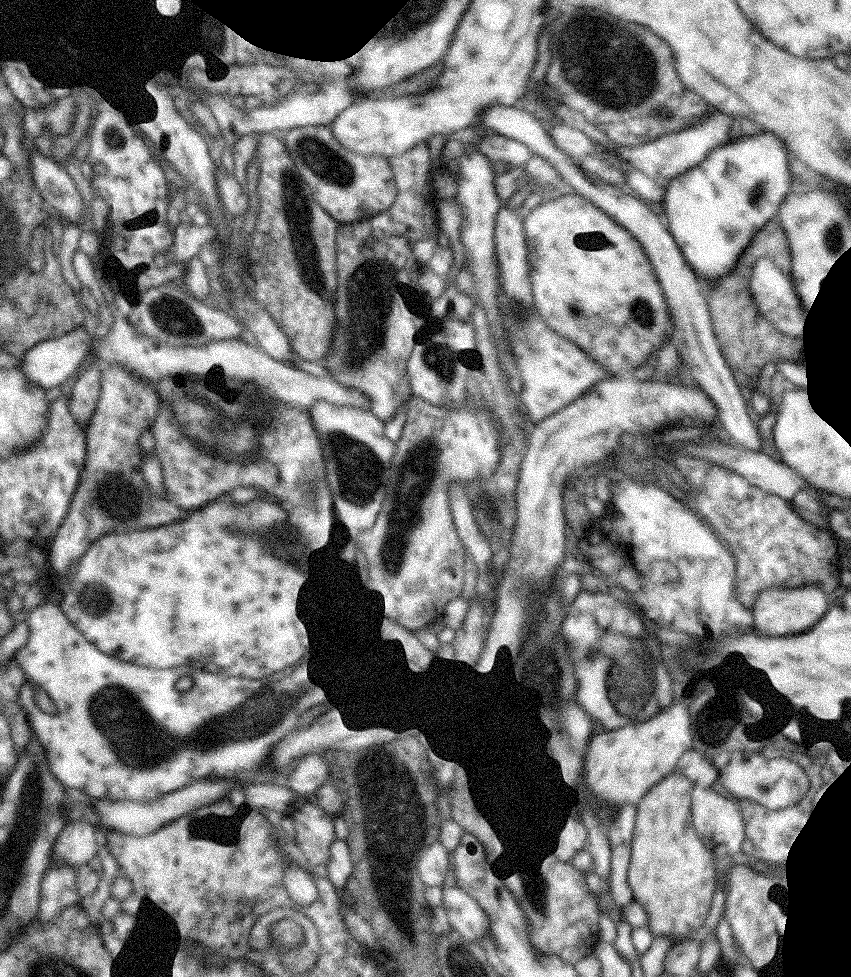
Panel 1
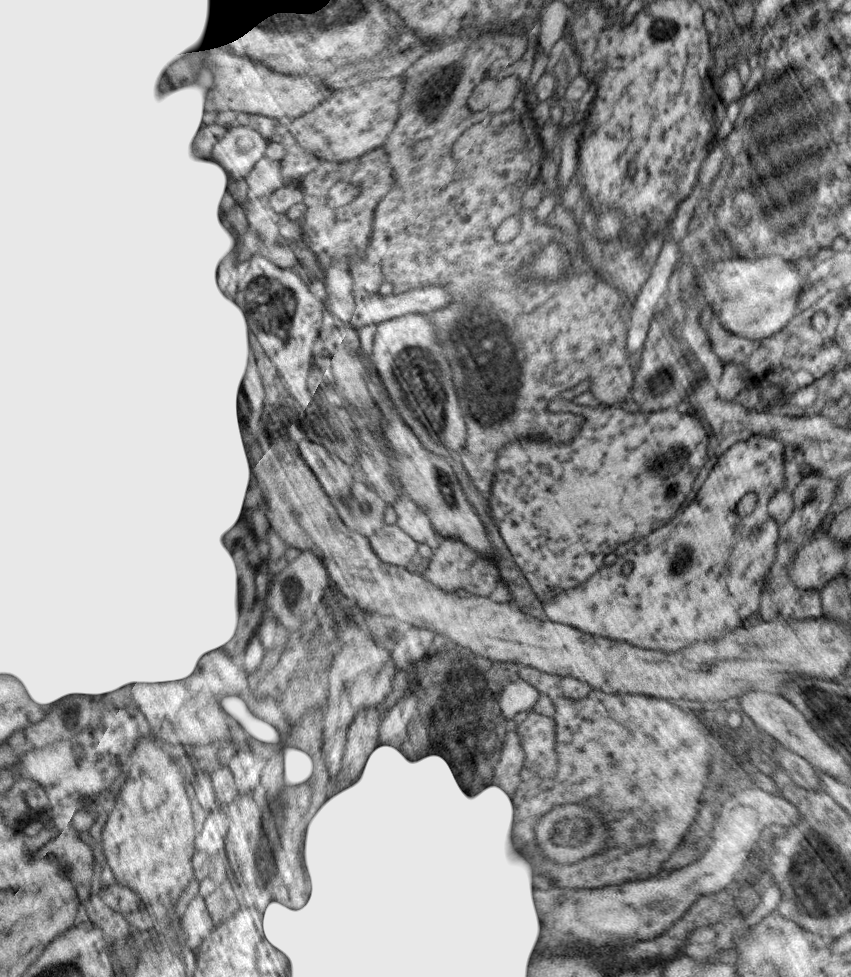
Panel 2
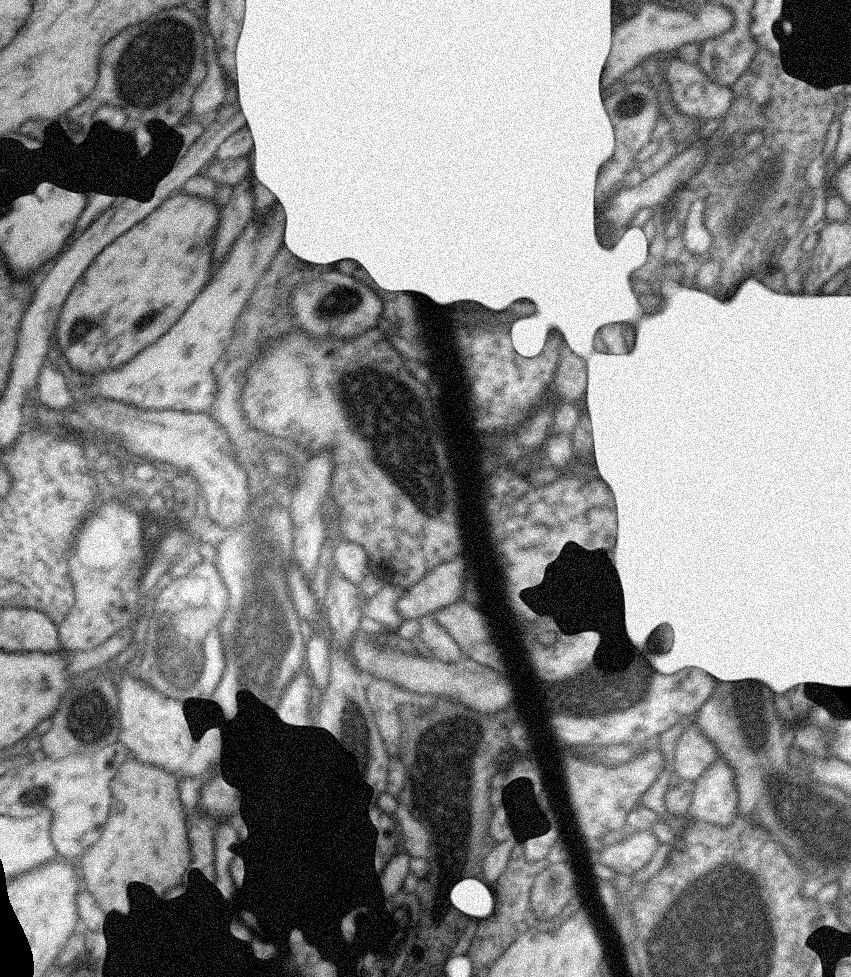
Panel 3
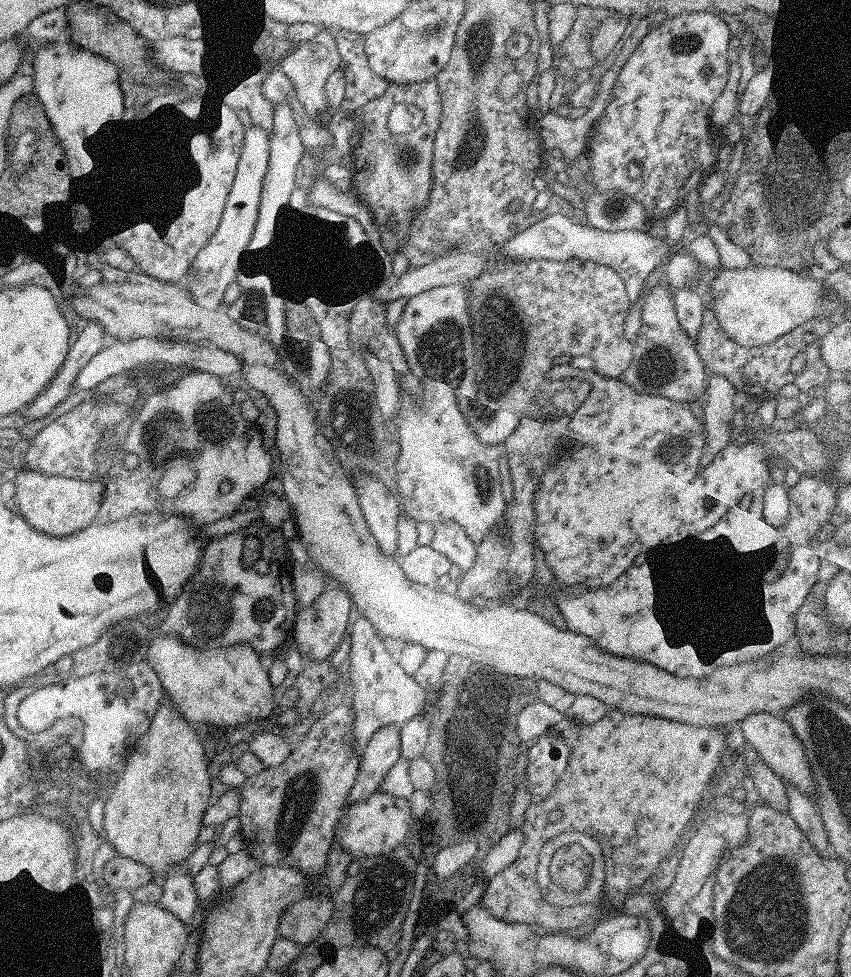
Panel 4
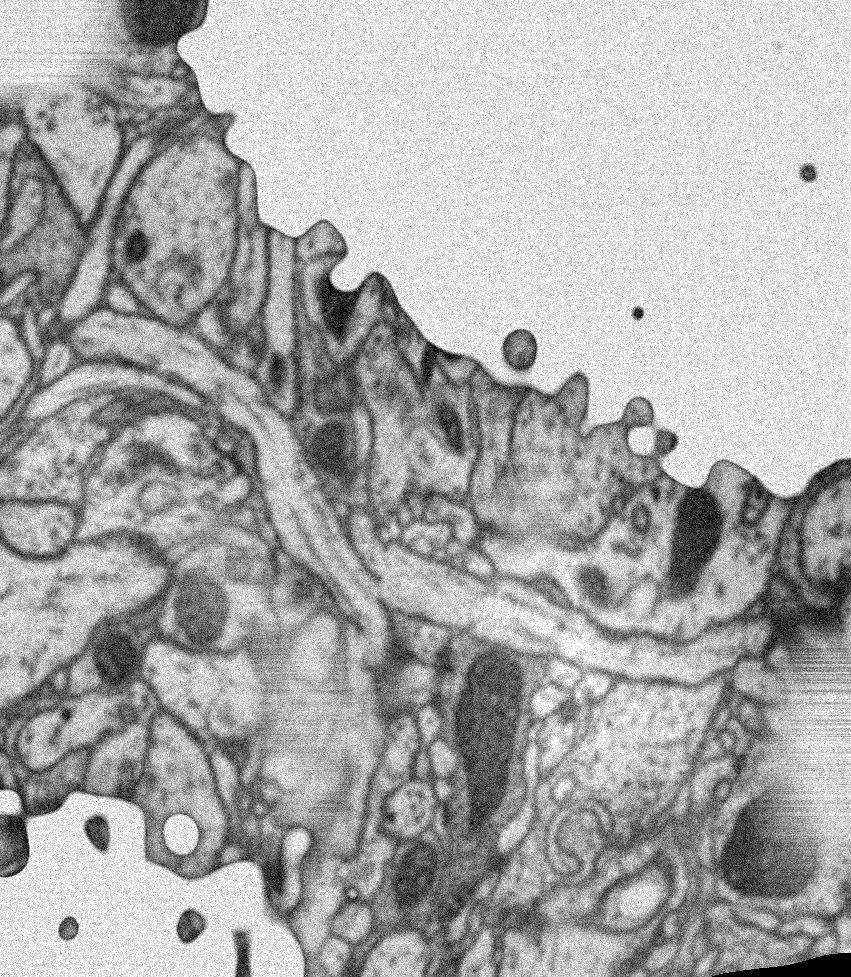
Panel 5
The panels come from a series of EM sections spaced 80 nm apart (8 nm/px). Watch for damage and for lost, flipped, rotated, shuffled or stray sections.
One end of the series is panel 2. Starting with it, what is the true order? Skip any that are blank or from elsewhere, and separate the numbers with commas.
2, 4, 5, 1, 3

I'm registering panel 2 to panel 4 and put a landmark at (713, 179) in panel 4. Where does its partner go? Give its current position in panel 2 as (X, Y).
(702, 167)

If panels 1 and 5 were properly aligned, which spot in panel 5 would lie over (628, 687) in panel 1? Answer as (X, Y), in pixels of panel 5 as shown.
(206, 603)

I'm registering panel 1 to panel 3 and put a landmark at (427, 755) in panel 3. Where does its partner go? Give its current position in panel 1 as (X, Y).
(409, 788)

